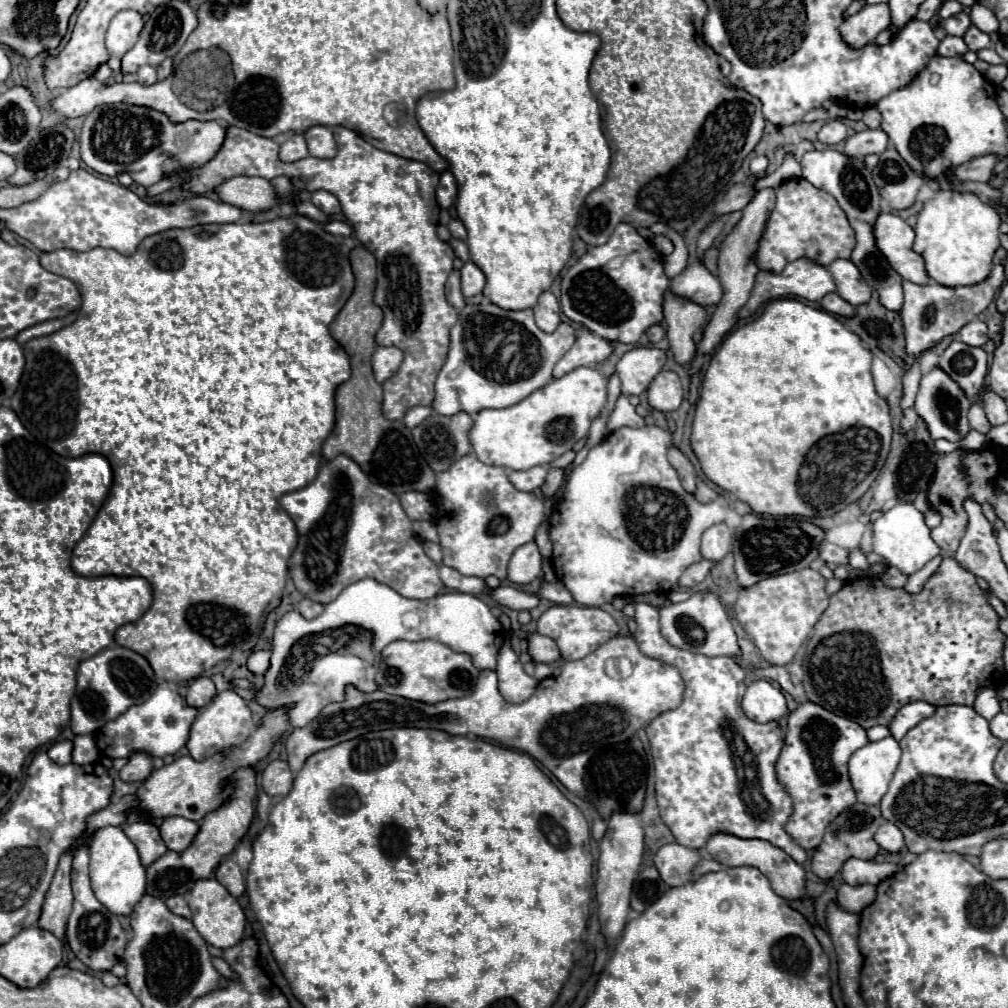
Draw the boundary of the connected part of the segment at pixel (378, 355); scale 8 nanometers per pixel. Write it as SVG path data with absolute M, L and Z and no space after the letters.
M379 346L371 358L375 380L385 382L389 376L393 376L393 372L397 372L397 368L401 366L401 360L403 360L403 352L399 348Z

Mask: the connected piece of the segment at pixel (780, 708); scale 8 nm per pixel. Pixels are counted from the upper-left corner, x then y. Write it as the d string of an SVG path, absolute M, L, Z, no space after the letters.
M757 680L747 686L747 692L743 696L743 712L755 722L767 724L773 720L781 720L789 714L785 696L779 688L771 686L767 680Z

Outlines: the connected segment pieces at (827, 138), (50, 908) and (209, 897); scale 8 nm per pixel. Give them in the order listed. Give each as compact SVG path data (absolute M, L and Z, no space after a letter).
M831 120L827 124L823 124L823 128L819 130L819 142L833 146L839 144L847 138L847 126L841 120Z
M71 850L61 856L53 884L45 896L41 920L37 922L39 928L53 932L57 938L65 936L65 926L67 926L67 918L71 914L71 904L73 904L73 894L71 894L71 884L69 884L71 858L73 858Z
M215 878L197 880L187 894L187 902L193 912L193 924L197 932L207 940L207 944L225 950L241 942L243 930L245 930L245 914L239 902Z

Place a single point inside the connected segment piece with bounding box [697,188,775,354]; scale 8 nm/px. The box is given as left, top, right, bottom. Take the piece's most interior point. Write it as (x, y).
(737, 270)

